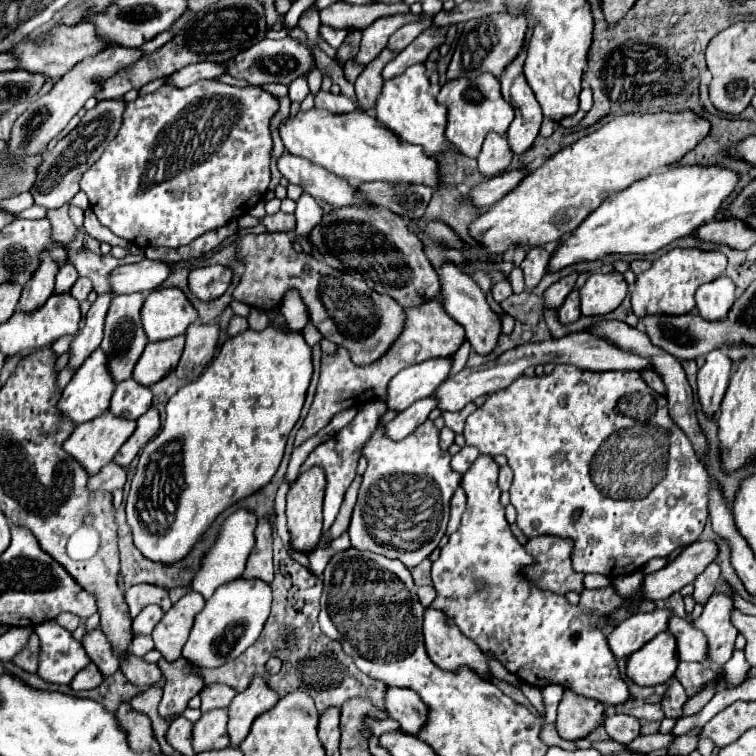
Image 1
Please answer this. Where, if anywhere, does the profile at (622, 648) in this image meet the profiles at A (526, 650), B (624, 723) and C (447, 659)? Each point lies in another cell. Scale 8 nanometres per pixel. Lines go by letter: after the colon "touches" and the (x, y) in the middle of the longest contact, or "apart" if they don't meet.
A: touches (609, 647)
B: apart
C: apart

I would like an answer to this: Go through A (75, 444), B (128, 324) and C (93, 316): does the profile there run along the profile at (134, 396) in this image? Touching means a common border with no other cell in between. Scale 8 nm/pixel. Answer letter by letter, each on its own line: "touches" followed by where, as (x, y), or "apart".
A: touches (120, 417)
B: touches (123, 380)
C: apart

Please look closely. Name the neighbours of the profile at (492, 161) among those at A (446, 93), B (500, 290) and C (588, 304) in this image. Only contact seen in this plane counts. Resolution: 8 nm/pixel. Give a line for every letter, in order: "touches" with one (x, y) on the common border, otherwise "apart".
A: touches (485, 138)
B: apart
C: apart

